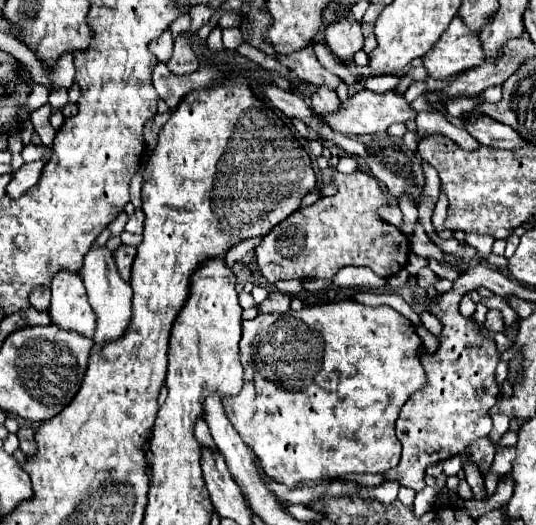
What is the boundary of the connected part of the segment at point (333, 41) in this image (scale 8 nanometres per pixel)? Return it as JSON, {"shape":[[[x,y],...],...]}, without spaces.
{"shape":[[[343,17],[327,27],[325,41],[327,41],[327,47],[339,57],[339,61],[351,63],[353,55],[363,49],[361,25],[351,17]]]}

